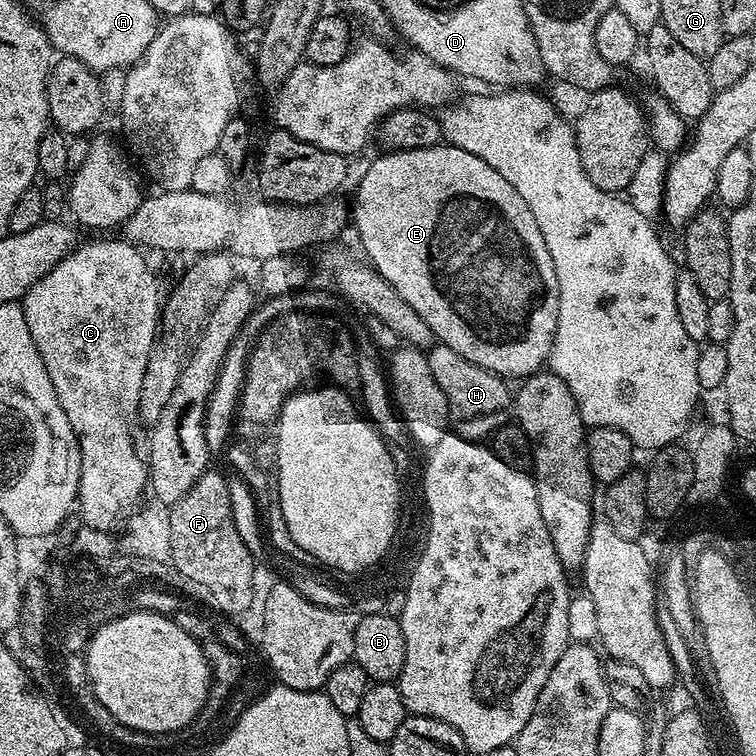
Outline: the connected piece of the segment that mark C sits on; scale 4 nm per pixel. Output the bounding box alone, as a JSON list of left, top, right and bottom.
[22,238,162,533]

